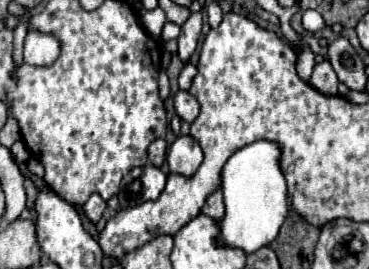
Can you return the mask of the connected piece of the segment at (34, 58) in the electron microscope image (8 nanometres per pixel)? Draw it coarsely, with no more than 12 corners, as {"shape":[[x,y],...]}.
{"shape":[[28,30],[24,62],[50,66],[60,56],[56,36]]}

